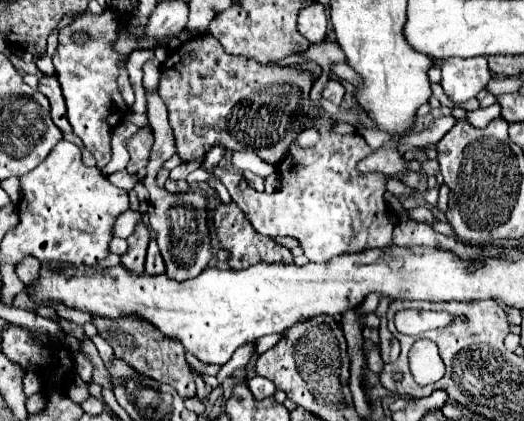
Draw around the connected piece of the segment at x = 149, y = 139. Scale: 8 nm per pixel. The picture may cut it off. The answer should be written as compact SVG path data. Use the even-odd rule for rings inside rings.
M141 128L129 142L127 142L127 150L131 154L131 162L127 166L129 172L139 172L141 168L147 166L149 162L149 154L151 154L151 146L153 146L153 134L147 128Z

